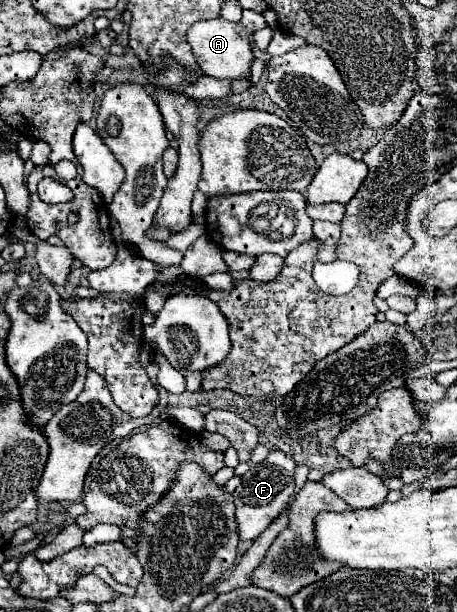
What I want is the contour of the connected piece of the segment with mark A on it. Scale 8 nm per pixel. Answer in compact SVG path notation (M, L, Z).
M223 18L195 22L189 28L187 42L191 44L193 56L205 74L213 78L227 78L227 80L249 76L251 62L253 62L253 46L251 46L251 36L245 32L241 24L227 22Z

